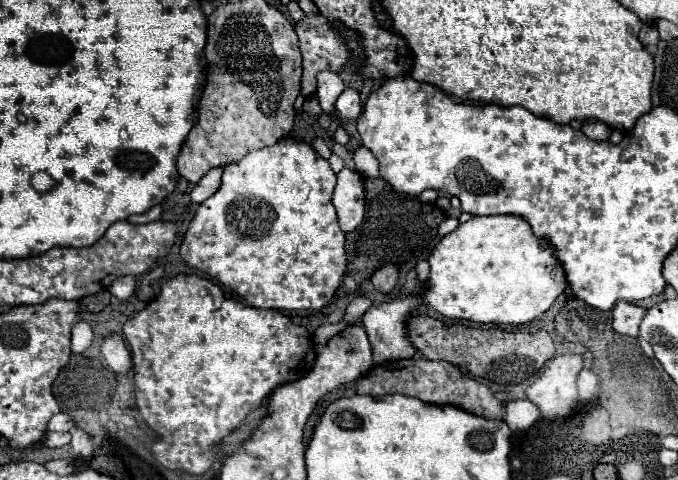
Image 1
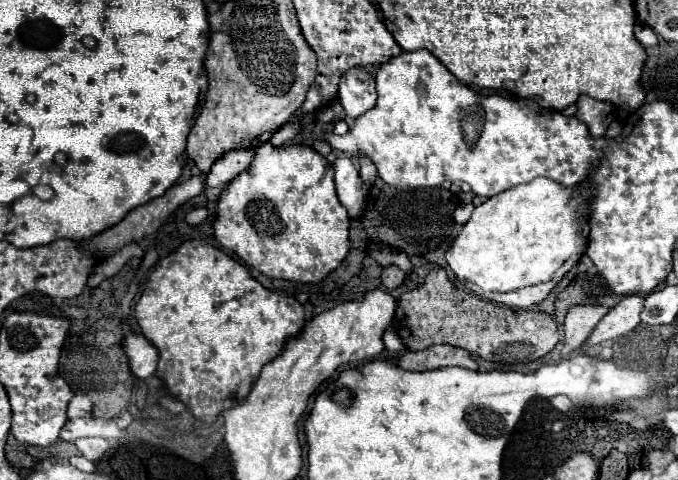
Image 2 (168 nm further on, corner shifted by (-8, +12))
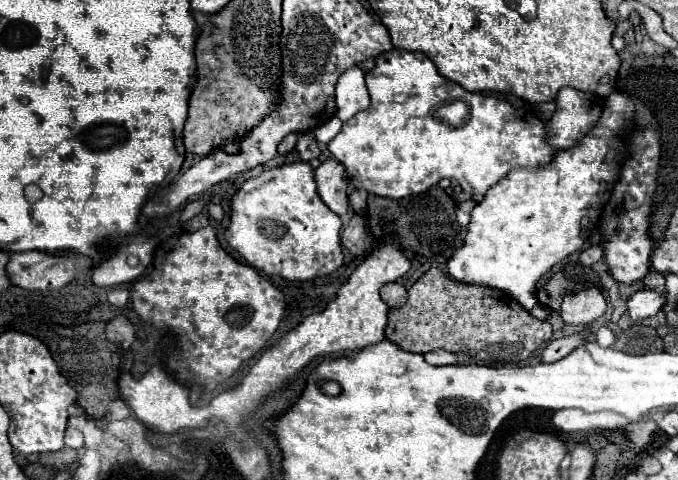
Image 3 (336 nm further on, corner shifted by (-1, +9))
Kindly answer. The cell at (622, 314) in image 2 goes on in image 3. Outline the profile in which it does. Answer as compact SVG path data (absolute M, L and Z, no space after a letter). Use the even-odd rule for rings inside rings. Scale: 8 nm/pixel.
M584 331L584 333L576 333L576 335L568 335L568 337L560 337L560 339L552 339L540 353L540 361L542 363L554 363L554 361L560 361L562 357L568 355L568 351L576 349L590 333Z

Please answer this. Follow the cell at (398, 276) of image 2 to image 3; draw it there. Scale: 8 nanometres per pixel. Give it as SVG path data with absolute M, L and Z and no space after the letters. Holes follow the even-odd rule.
M388 283L380 289L380 297L388 307L402 307L406 303L406 289L400 283Z

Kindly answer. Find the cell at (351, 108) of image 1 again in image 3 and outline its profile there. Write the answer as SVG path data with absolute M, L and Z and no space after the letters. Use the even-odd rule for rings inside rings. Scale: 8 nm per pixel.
M358 67L344 71L336 83L336 117L348 121L368 105L370 95L364 83L364 73Z

